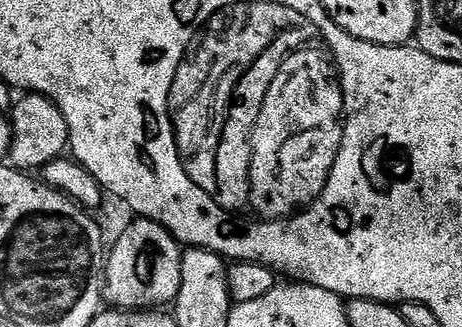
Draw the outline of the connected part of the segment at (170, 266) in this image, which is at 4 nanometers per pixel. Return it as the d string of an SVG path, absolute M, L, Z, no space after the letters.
M136 217L116 244L110 247L102 271L102 301L115 310L153 310L170 305L177 299L182 282L182 247L177 240L154 220Z

